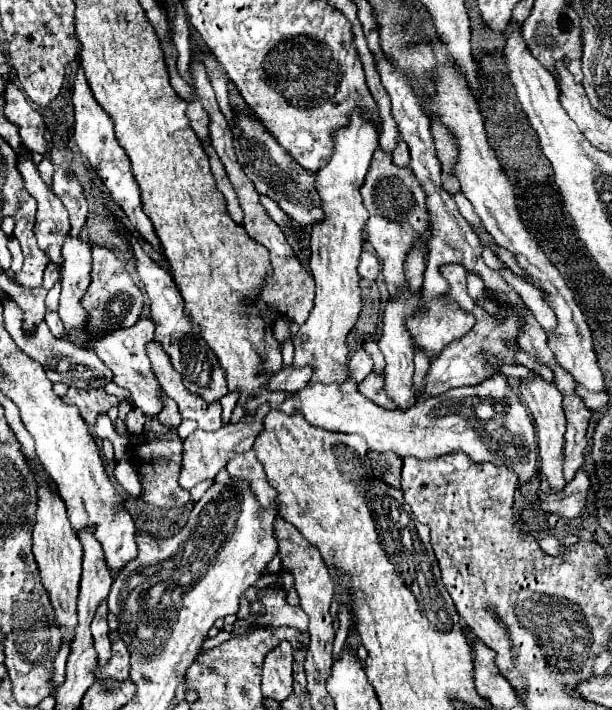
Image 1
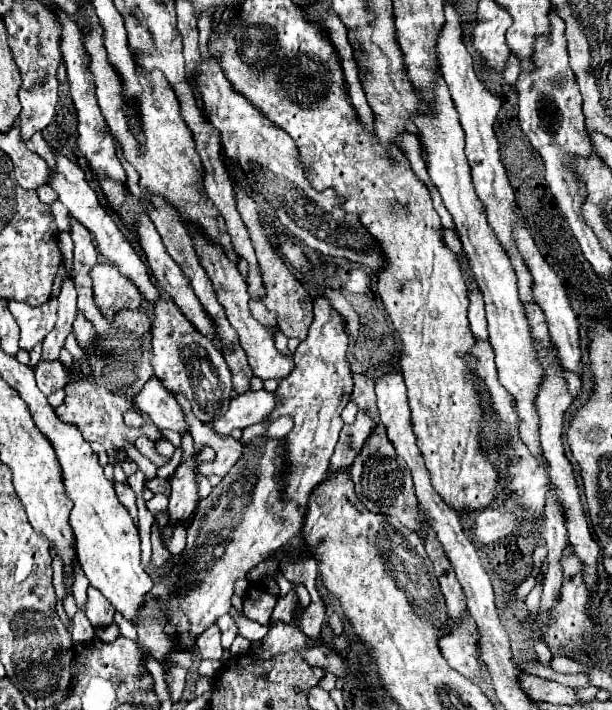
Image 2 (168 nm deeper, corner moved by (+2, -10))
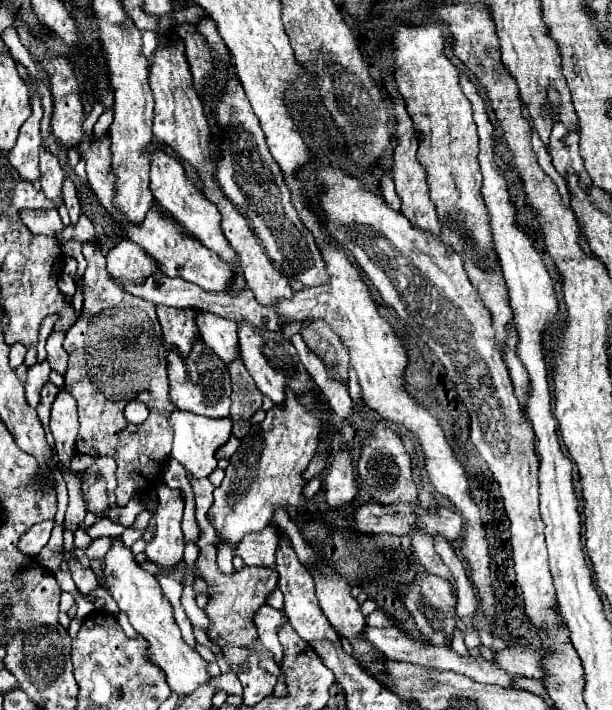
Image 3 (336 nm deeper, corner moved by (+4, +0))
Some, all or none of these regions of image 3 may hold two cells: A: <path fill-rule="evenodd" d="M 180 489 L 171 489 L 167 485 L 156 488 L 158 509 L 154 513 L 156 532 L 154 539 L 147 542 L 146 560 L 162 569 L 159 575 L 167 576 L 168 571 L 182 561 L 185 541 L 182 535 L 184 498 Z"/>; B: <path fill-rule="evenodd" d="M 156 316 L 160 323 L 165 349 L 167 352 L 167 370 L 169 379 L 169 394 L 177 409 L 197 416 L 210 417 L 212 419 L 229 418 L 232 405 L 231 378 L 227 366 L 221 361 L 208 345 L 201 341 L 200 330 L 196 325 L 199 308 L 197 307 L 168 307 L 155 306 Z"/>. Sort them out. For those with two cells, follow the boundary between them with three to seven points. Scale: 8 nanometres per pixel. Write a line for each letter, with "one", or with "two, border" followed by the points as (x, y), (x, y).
A: one
B: two, border (200, 340), (197, 339), (192, 344), (192, 350), (186, 357), (174, 348), (168, 351)

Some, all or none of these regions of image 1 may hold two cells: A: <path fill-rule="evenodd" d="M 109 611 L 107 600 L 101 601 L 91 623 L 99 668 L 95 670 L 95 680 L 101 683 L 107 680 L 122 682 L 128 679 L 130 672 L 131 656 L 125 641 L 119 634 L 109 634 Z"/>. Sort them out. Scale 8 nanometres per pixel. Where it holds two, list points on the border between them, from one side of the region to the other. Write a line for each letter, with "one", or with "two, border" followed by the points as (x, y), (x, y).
A: two, border (110, 635), (110, 656), (107, 662), (99, 668)

